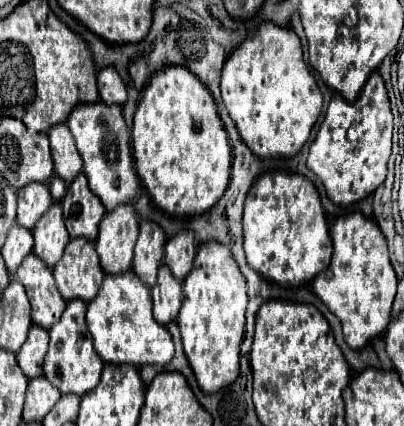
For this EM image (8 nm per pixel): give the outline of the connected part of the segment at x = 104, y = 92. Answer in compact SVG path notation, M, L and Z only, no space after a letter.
M113 66L99 70L97 82L99 82L99 96L105 104L119 104L119 106L125 104L125 100L127 100L125 84L123 84L121 76L117 74L117 70L113 70Z

